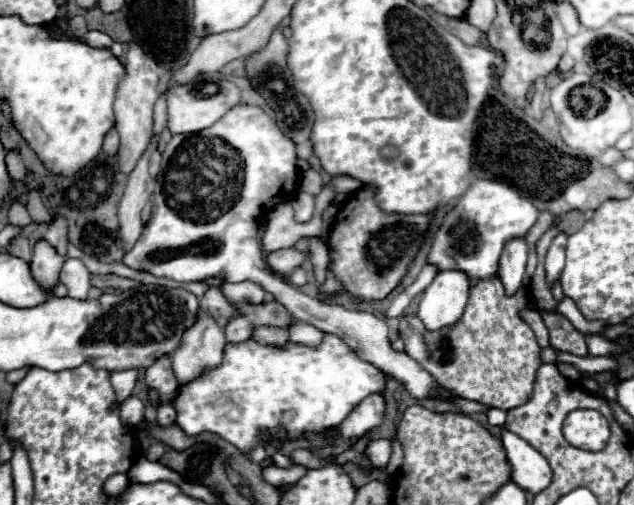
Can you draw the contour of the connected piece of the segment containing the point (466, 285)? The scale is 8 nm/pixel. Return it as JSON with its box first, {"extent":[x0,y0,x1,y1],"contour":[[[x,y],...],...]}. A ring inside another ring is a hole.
{"extent":[418,271,472,331],"contour":[[[440,271],[422,293],[418,317],[428,331],[450,327],[460,321],[472,281],[460,271]]]}

